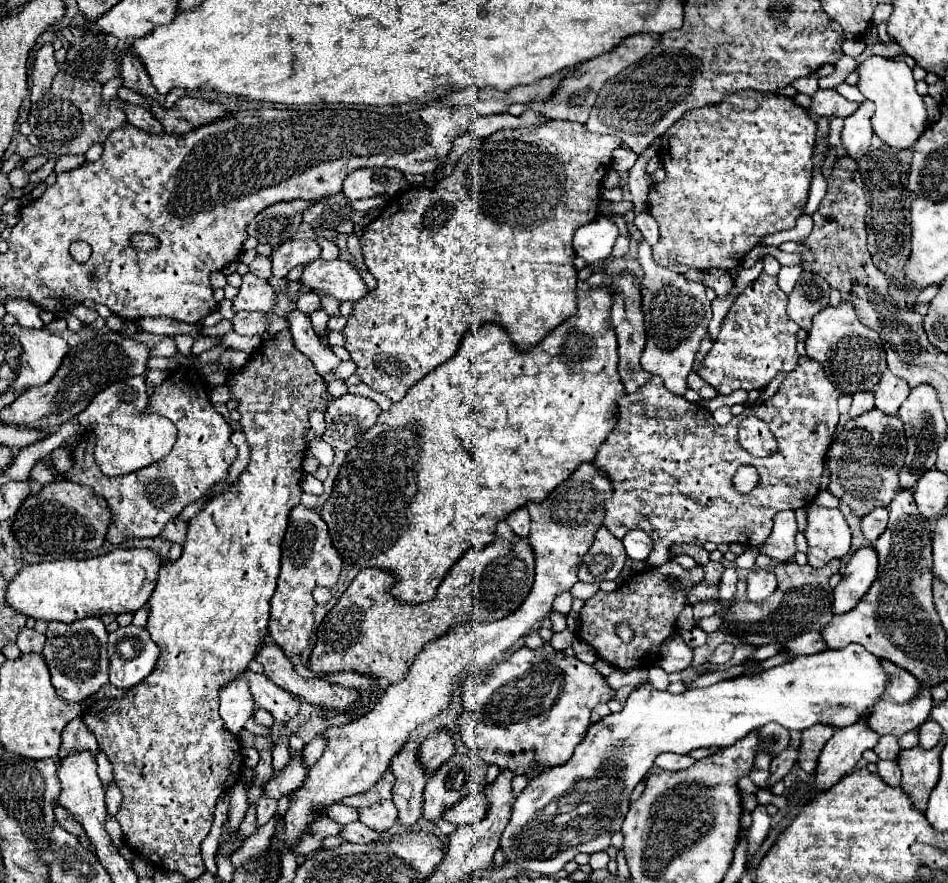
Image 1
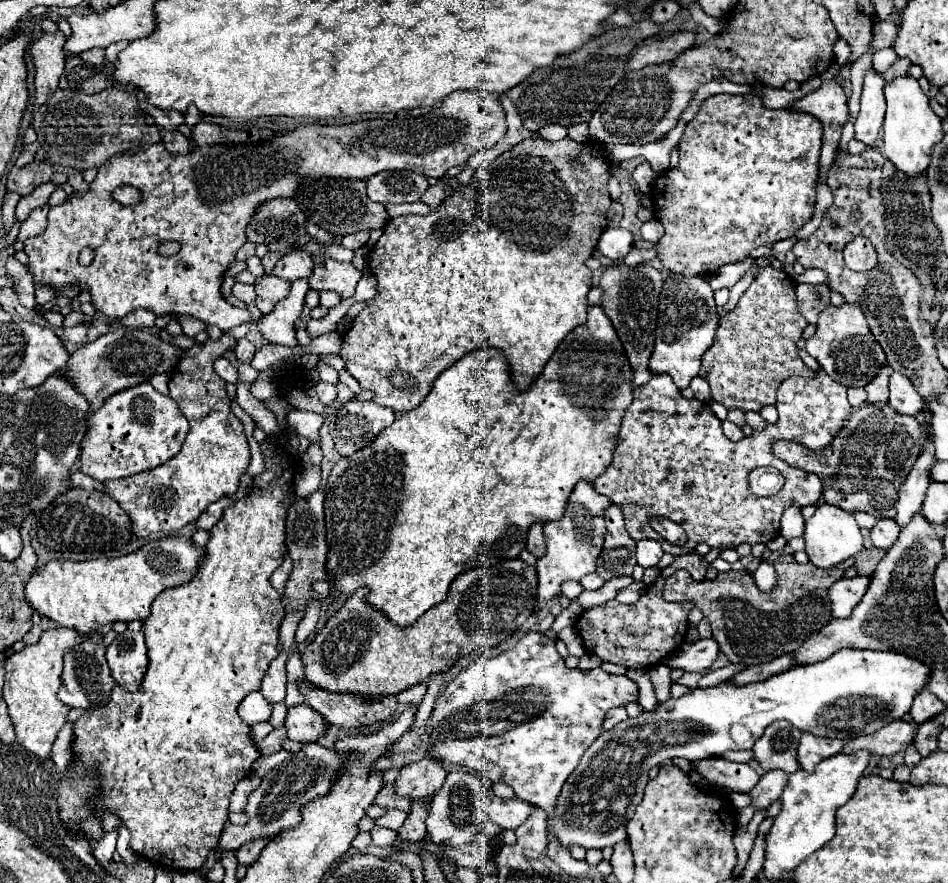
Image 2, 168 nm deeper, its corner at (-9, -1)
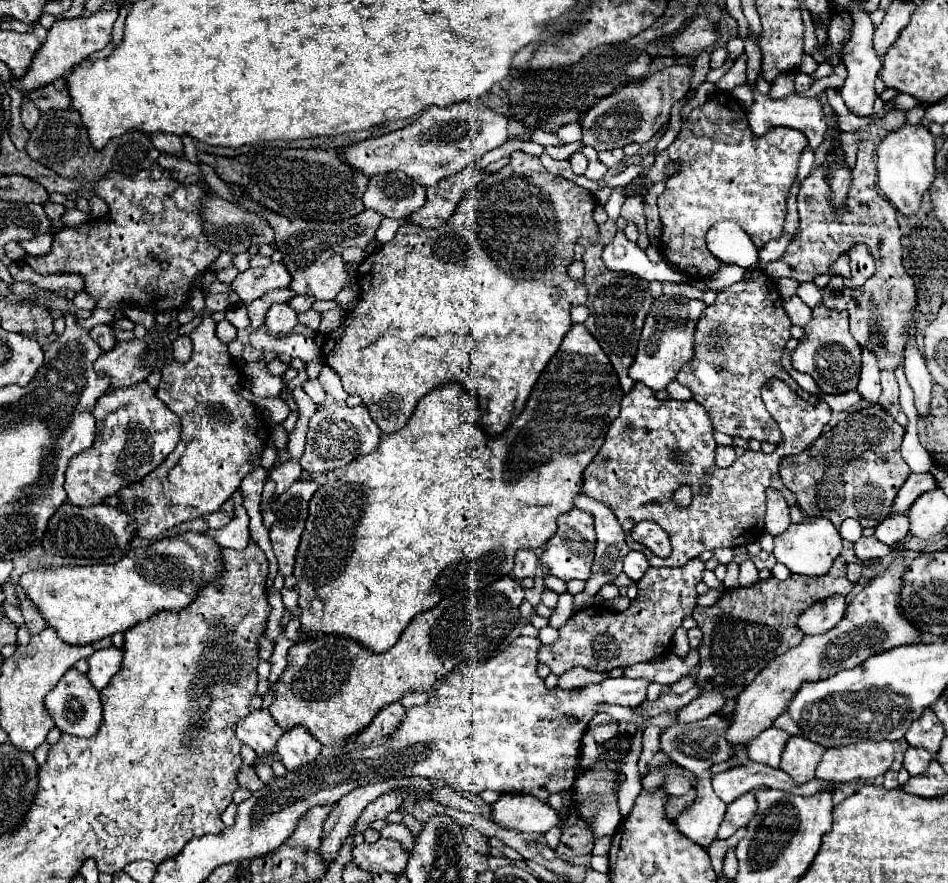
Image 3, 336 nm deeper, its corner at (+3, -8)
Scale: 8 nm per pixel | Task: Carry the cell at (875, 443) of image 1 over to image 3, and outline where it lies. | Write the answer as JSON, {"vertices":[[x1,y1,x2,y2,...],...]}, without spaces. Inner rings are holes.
{"vertices":[[870,406,858,410,850,414,846,420,838,422,830,432,824,432,802,454,784,456,780,460,780,478,784,486,788,486,788,490,796,494,798,506,802,506,802,510,808,516,828,518,834,522,836,528,840,528,840,524,846,518,856,518,862,524,862,528,876,528,892,512,894,498,910,474,908,464,900,456,902,436,904,428,884,408]]}

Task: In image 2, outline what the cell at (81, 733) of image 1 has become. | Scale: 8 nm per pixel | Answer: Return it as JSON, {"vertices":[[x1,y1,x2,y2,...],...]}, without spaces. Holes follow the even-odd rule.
{"vertices":[[66,723,60,729,60,735,56,737,56,743,52,745,52,761,56,763,58,771,64,773,68,767,68,759,72,759,72,749,68,747,72,743,74,735,72,735,72,723]]}

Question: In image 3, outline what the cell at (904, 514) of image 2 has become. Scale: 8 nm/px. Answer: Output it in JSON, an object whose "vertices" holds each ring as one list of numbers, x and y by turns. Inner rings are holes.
{"vertices":[[890,514,878,528,876,528,876,538,888,546,898,542,908,534,910,522,906,514]]}

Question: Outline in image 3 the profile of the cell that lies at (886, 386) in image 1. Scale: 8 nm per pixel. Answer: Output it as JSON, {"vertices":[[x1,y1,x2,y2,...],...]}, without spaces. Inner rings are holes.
{"vertices":[[888,370,882,372,882,396,880,396,878,404,884,410,888,410,898,424,902,424,902,426,908,424,908,418,898,404,898,382,896,382,894,372,888,372]]}

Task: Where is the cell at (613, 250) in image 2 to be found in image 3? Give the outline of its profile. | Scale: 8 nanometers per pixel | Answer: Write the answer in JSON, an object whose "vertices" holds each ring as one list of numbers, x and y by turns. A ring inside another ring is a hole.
{"vertices":[[616,234,610,244,604,246,602,260,608,270,616,272,634,272,644,280,660,280,660,282,684,282,688,276,680,274,676,268,668,266,668,262,650,262,644,250,630,242,624,234]]}

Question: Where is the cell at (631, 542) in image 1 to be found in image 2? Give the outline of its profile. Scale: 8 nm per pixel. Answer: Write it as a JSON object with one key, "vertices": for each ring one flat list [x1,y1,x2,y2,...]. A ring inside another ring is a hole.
{"vertices":[[644,539,644,541,636,543,636,557,638,557,640,567,654,567,662,555,664,555,664,551,660,549,658,541]]}

